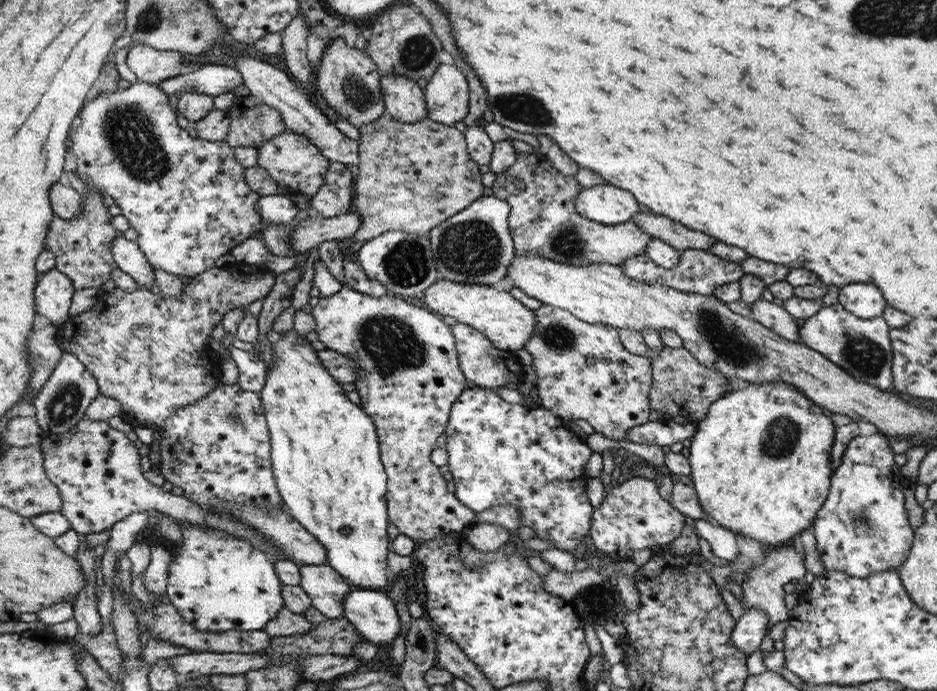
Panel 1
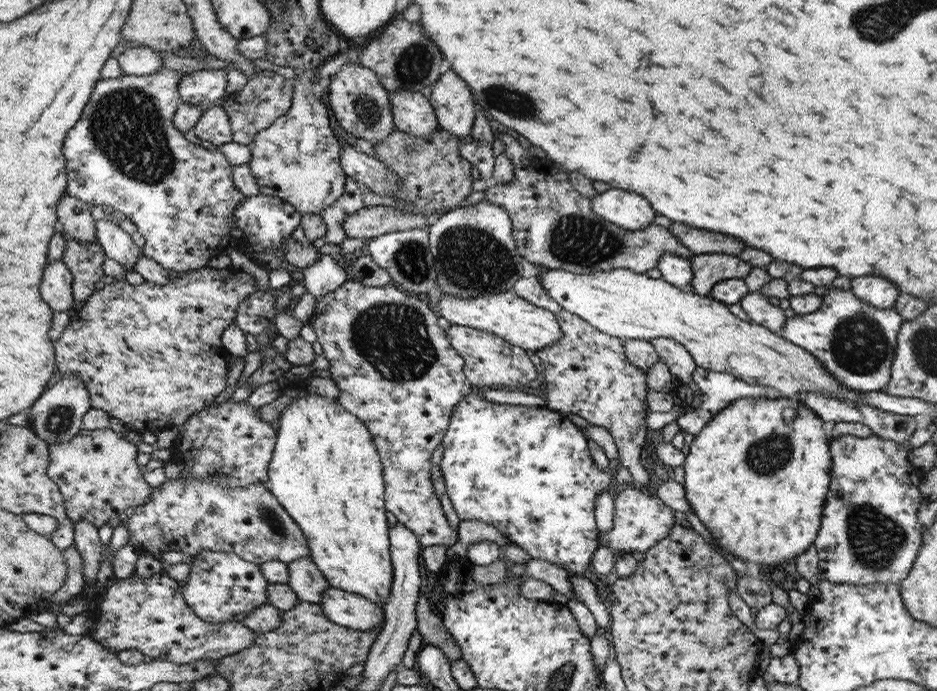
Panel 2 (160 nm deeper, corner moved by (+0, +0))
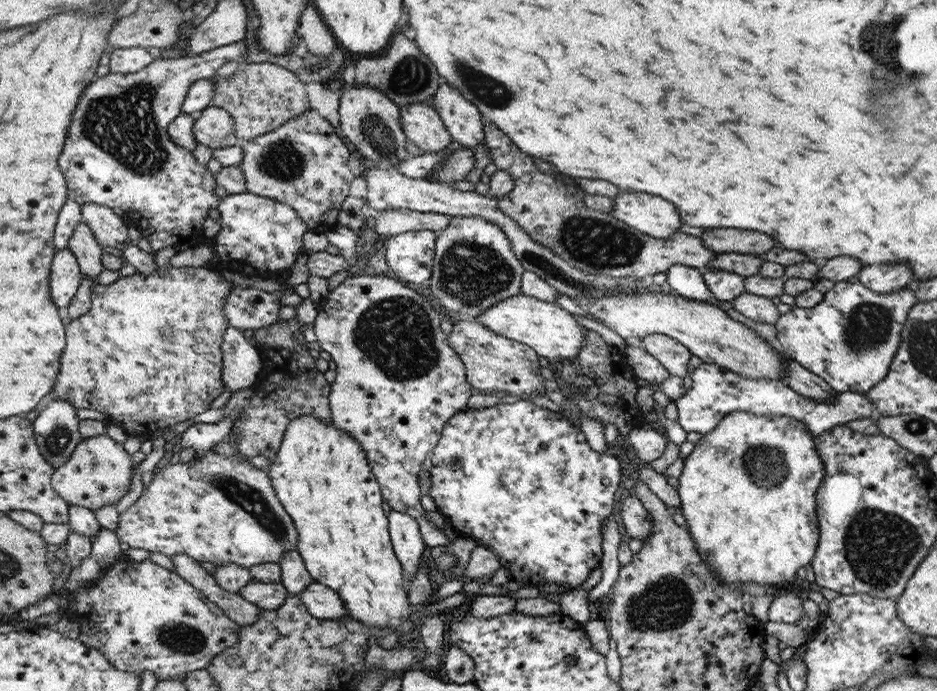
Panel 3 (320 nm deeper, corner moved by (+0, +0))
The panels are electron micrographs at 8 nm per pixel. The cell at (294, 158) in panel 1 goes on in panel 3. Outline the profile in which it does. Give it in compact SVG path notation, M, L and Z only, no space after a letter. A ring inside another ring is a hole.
M309 108L286 124L241 142L241 148L244 160L238 165L249 193L270 197L297 209L298 216L309 224L311 231L322 226L328 231L338 222L340 207L354 182L348 160L350 152L321 113Z

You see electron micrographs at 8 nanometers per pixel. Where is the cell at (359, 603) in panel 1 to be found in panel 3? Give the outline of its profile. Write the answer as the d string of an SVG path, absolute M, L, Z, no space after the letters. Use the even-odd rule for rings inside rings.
M316 581L308 583L308 586L298 595L304 600L306 608L319 619L336 620L347 618L347 608L341 596L334 589Z

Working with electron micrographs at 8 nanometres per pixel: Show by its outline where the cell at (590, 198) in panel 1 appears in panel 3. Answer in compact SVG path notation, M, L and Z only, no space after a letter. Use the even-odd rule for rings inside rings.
M622 192L614 200L616 205L608 212L648 236L671 238L682 226L678 208L660 196Z

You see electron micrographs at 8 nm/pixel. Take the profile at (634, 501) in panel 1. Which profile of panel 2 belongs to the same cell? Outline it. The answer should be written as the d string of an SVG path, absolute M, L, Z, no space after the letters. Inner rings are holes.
M628 486L615 500L612 530L600 531L601 546L611 548L617 554L632 553L634 550L645 553L665 539L673 524L678 522L672 511L656 496Z

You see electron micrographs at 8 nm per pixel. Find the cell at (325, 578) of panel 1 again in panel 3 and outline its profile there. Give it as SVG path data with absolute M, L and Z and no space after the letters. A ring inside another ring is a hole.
M297 550L285 552L278 563L281 568L280 581L288 589L290 595L298 596L308 586L308 583L314 582L307 573Z

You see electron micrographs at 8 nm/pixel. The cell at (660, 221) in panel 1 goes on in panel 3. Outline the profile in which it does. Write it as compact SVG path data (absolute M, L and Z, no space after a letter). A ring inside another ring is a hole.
M739 228L707 229L700 238L717 254L735 252L759 256L779 246L779 242L769 234Z

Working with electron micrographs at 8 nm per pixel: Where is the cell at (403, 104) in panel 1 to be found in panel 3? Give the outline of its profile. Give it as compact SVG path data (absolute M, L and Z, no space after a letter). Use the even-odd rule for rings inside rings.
M415 102L400 109L405 135L424 153L438 153L448 146L455 146L440 113L431 104Z

